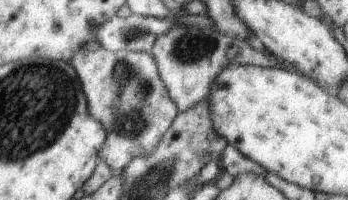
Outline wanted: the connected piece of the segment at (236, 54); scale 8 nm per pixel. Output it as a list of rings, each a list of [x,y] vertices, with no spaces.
[[[191,25],[170,27],[151,49],[159,74],[179,112],[189,110],[209,98],[218,76],[230,66],[258,66],[294,70],[273,54],[264,54],[252,48],[246,40],[223,34],[214,27],[196,28]]]

